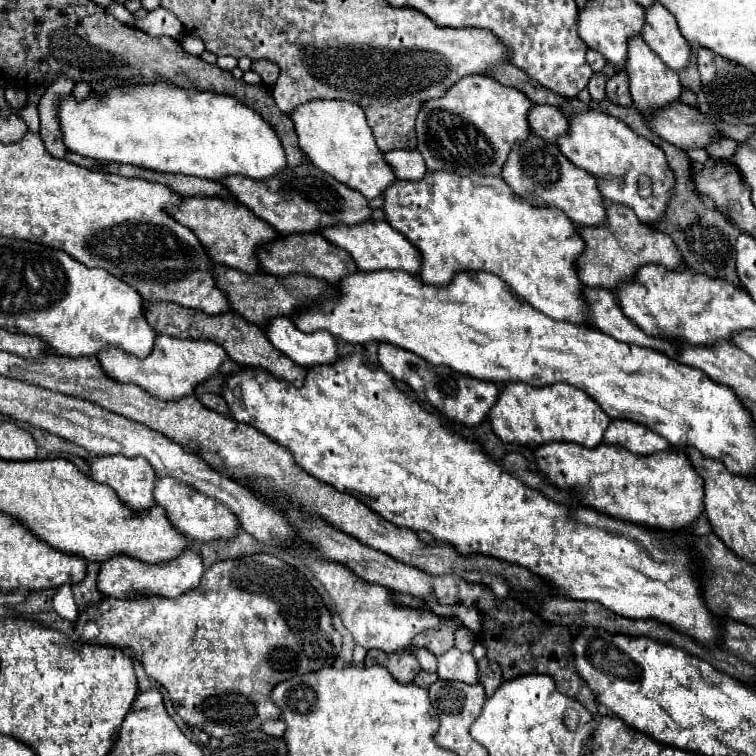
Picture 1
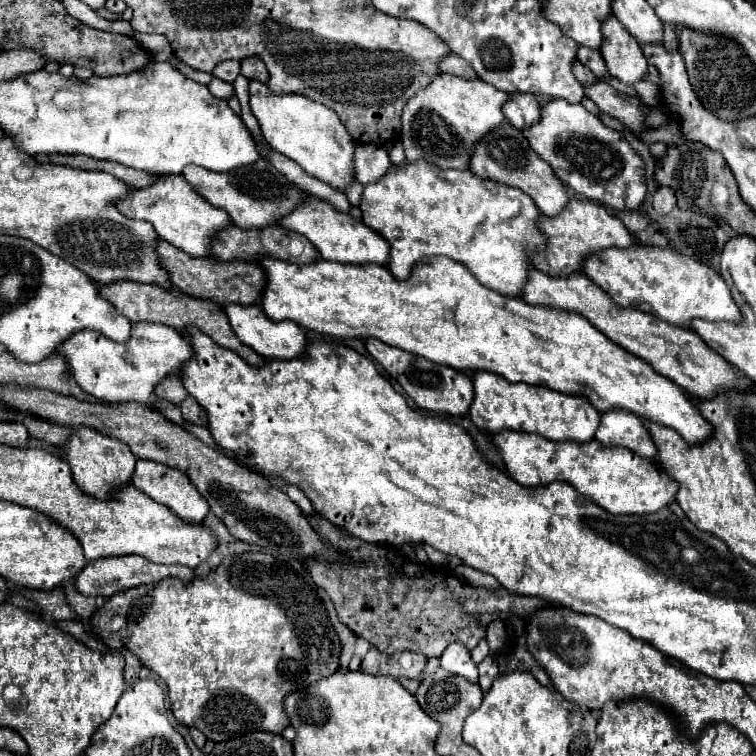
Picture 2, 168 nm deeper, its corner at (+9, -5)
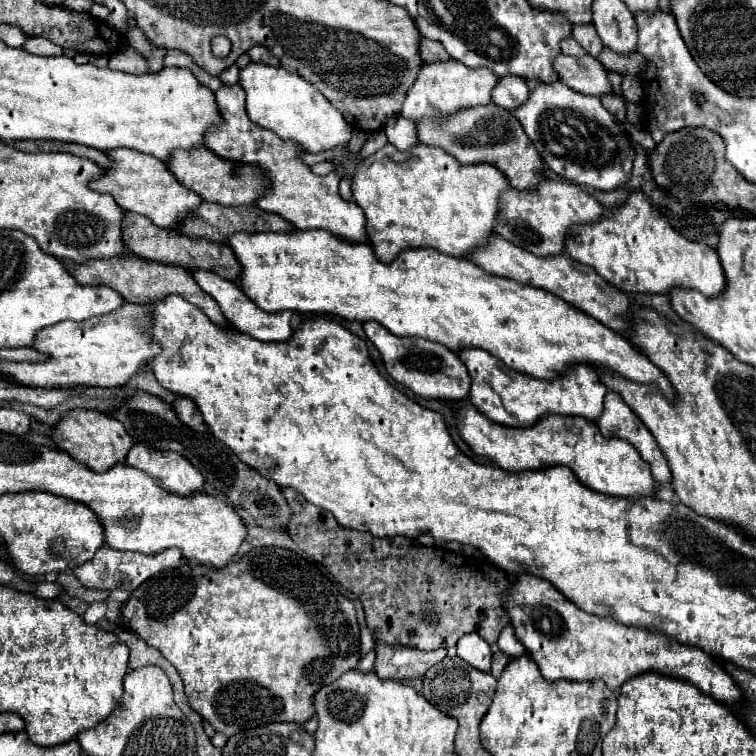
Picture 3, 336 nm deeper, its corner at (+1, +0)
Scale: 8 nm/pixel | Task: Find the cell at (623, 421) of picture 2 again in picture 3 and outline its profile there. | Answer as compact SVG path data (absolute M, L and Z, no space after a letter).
M608 392L604 398L604 414L598 418L596 426L600 428L604 438L620 438L630 442L638 454L650 464L652 476L656 482L666 484L672 480L670 466L654 440L652 432L644 426L644 422L630 410L630 406L616 394Z

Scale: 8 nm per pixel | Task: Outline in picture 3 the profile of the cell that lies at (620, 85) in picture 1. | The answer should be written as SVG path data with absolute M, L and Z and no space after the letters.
M564 38L560 50L562 50L562 54L566 54L566 56L574 56L574 58L580 58L580 56L586 54L584 48L582 48L578 42L574 42L574 38Z

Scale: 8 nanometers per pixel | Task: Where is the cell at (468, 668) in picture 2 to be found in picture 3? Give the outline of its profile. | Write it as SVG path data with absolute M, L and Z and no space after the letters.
M466 634L458 640L458 656L482 672L490 672L492 650L480 634Z

